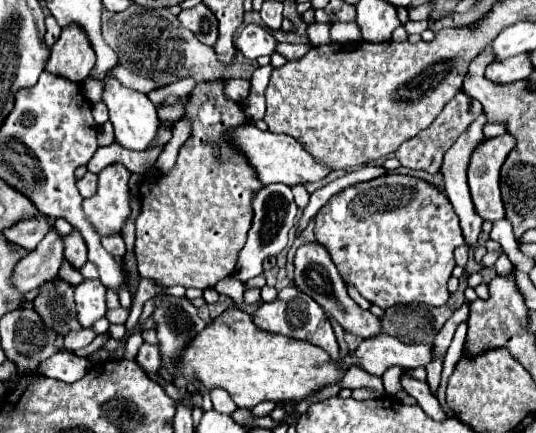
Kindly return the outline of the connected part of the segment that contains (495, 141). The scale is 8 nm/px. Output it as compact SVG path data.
M504 133L498 137L486 139L486 143L480 145L478 149L474 149L474 153L472 153L472 159L468 165L468 185L470 185L476 213L486 221L504 219L504 205L502 205L502 197L500 197L500 167L502 167L504 159L508 157L508 153L514 149L514 145L516 145L516 139L510 137L508 133Z

